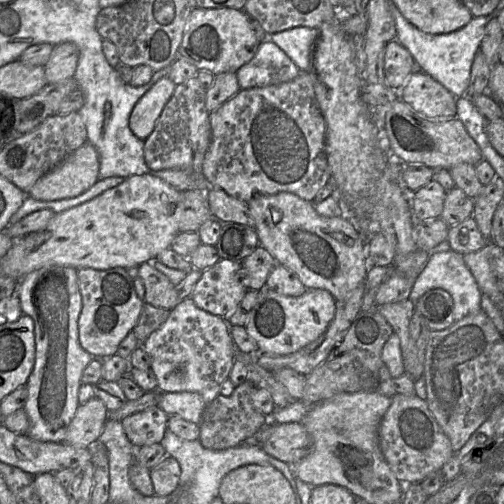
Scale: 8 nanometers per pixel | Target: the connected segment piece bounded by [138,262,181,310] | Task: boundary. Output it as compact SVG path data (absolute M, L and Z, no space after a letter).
M149 262L138 266L139 275L145 286L144 302L157 308L172 310L181 300L175 285Z

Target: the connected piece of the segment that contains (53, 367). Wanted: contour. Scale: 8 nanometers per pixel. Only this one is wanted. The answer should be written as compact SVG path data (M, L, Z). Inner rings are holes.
M45 266L18 281L17 296L23 314L34 321L35 363L26 383L28 397L24 410L29 419L26 435L41 442L64 442L67 429L78 408L78 391L85 367L98 357L85 351L78 339L78 319L82 309L82 298L78 286L78 270L68 266Z

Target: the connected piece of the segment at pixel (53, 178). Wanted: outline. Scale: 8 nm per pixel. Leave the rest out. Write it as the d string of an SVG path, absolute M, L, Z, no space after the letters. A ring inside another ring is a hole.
M88 141L42 176L28 195L40 201L76 197L99 180L99 155Z

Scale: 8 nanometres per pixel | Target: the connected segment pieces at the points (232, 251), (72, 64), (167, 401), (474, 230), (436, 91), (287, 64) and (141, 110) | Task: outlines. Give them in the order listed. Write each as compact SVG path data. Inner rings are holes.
M228 222L222 223L215 247L220 258L242 262L258 245L258 235L253 227Z
M72 42L56 45L44 65L47 84L58 83L74 76L79 60L79 50Z
M162 392L157 403L167 415L178 415L199 425L206 405L203 398L195 392Z
M472 216L451 226L445 241L451 250L461 255L478 251L487 244Z
M415 69L399 91L399 97L428 119L456 117L456 97L425 72Z
M262 41L254 57L238 71L241 90L265 87L291 81L301 71L276 44Z
M165 76L158 80L135 104L129 116L129 128L145 141L175 90L176 84Z

